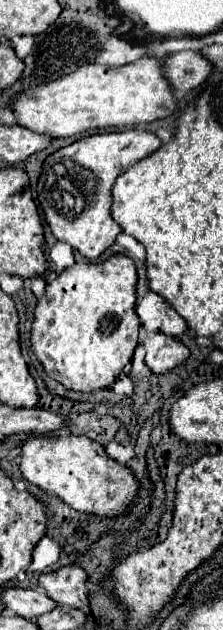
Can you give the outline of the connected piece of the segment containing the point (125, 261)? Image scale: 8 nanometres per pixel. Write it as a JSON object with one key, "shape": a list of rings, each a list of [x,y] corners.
{"shape":[[[114,254],[102,264],[94,264],[94,262],[74,264],[64,272],[60,272],[56,280],[46,284],[46,292],[44,296],[38,298],[34,308],[30,342],[34,354],[38,356],[50,378],[58,380],[66,388],[80,392],[110,388],[110,384],[120,376],[122,368],[130,362],[134,348],[138,346],[140,324],[124,324],[138,318],[138,314],[132,308],[132,286],[134,286],[134,302],[136,302],[136,280],[138,278],[136,278],[134,260],[126,254]]]}

